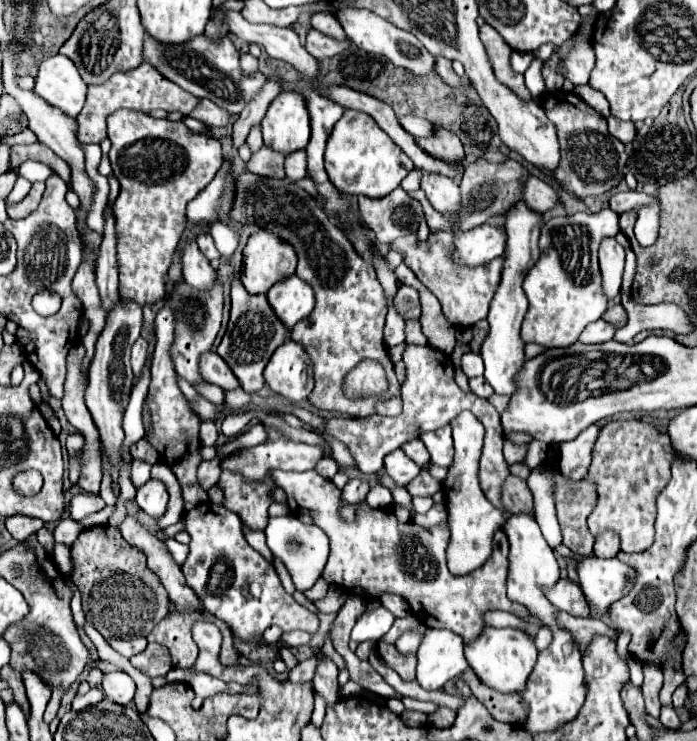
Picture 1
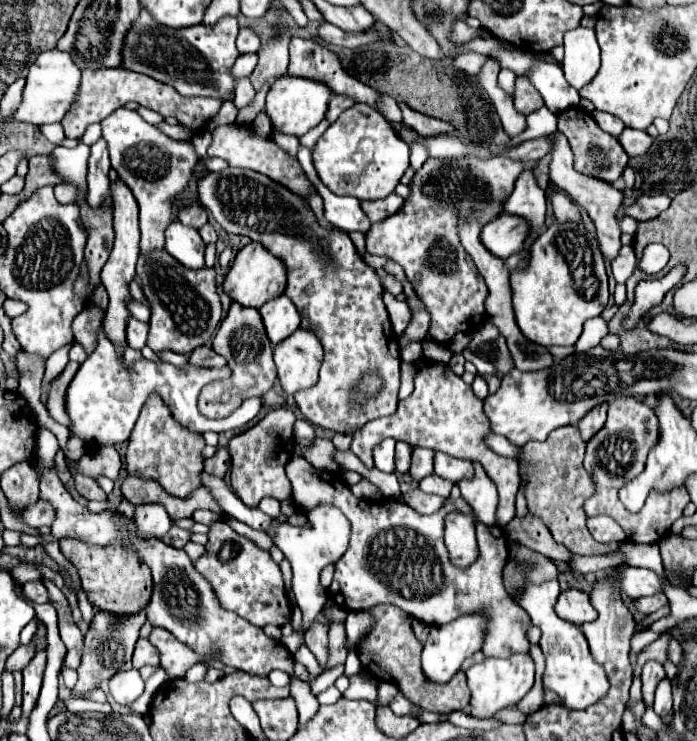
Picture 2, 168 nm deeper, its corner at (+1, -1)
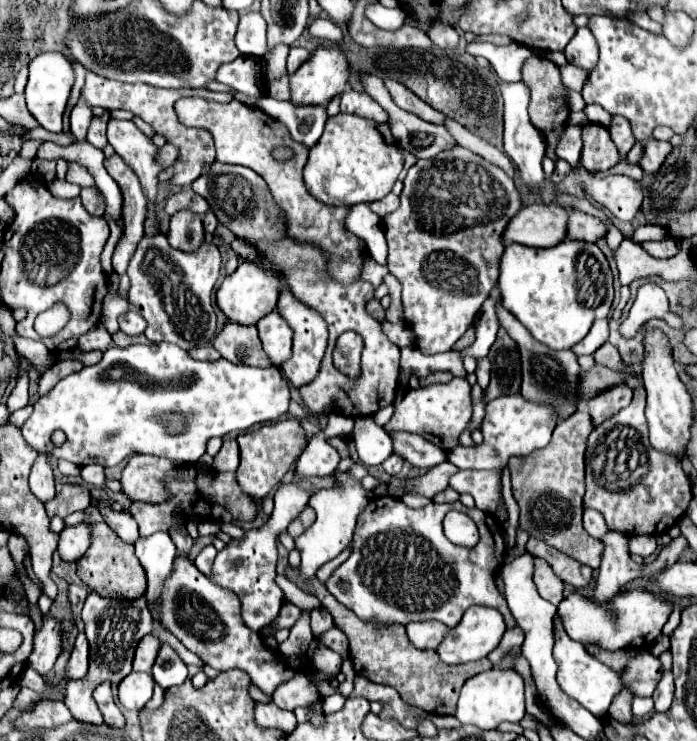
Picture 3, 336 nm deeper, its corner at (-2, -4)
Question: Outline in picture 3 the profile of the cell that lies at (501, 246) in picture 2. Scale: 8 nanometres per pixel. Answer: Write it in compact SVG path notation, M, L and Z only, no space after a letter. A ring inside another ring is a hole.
M530 204L524 206L506 226L502 234L504 246L510 242L530 246L530 248L548 248L556 246L566 238L566 220L568 212L558 204Z

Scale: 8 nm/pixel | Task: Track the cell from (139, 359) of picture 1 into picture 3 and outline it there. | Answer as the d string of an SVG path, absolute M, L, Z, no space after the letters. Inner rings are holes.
M132 310L126 312L124 316L120 316L118 322L120 322L120 330L122 330L124 334L128 334L128 336L140 336L140 334L144 334L144 330L146 330L144 318L142 318L138 312L132 312Z

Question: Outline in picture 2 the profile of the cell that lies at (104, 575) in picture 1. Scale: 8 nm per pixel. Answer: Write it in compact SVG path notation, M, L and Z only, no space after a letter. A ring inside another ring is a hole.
M63 539L59 545L61 553L77 567L81 585L87 591L93 607L99 607L103 611L113 611L117 615L133 615L145 609L145 603L149 603L153 587L151 571L135 553L133 547L123 543L109 543L101 547L101 545L87 545L77 539Z

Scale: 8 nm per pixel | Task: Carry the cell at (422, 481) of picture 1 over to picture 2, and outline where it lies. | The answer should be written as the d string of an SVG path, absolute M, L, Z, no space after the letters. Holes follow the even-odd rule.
M413 447L413 455L411 455L411 477L415 477L417 481L421 481L423 477L433 473L433 457L435 451L429 449L421 449L421 447Z

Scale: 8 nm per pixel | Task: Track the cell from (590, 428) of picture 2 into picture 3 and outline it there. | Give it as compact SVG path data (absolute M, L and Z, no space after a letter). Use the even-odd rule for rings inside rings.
M614 386L604 394L598 394L596 398L592 398L592 402L588 402L592 424L598 426L600 422L612 418L622 408L626 408L630 400L632 400L632 390L628 386Z

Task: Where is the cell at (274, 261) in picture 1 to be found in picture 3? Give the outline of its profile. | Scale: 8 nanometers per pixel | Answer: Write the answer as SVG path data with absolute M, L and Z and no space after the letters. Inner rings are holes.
M244 260L230 276L226 276L226 280L216 292L216 298L218 306L228 316L228 320L240 324L256 324L262 316L276 308L280 298L280 276L272 272L268 266L264 266L260 260L256 262Z

